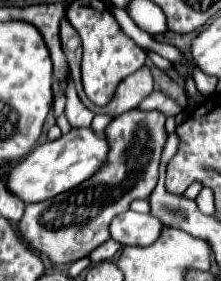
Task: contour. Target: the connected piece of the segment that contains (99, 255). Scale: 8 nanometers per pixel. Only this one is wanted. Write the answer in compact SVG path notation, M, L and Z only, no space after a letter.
M110 238L106 244L100 244L94 252L90 252L90 258L92 258L94 264L98 264L98 262L104 262L104 260L110 260L120 248L122 248L120 242L116 242L116 240Z

